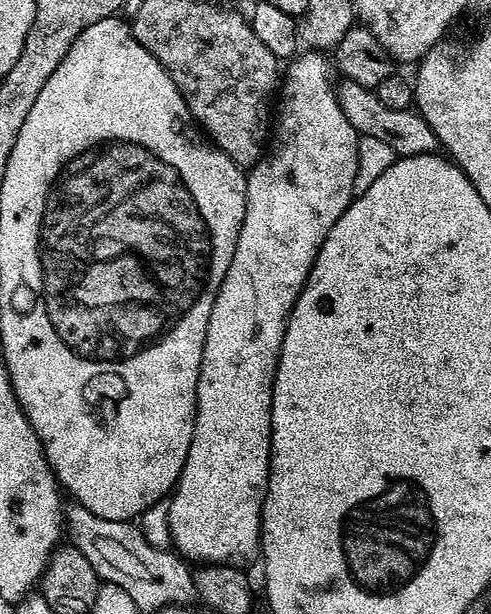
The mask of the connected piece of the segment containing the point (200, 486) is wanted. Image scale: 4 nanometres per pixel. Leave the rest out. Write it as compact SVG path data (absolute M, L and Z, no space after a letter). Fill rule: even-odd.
M305 50L300 53L284 69L283 83L279 88L279 108L281 113L276 113L275 127L271 132L271 147L267 154L262 155L257 165L248 169L245 182L245 193L247 202L245 203L245 217L239 230L239 242L235 242L235 254L231 258L231 266L227 266L227 274L219 286L219 294L215 294L215 306L211 306L211 322L207 322L207 338L203 342L203 358L199 366L199 382L197 383L197 421L195 430L191 438L191 450L187 450L187 462L177 479L177 486L168 497L169 505L169 525L171 526L171 538L173 548L186 561L194 562L201 566L212 566L214 564L240 565L240 560L245 560L248 556L256 557L261 547L261 511L265 495L269 489L269 439L273 431L271 430L271 410L273 409L273 383L277 373L277 365L281 363L281 347L283 338L289 327L289 316L293 313L295 302L311 276L311 266L315 262L317 252L323 246L331 226L339 222L339 218L347 210L347 206L355 199L353 187L355 186L355 170L357 169L357 142L358 134L347 122L347 114L337 101L337 94L334 88L335 68L331 63L330 57L317 50Z

